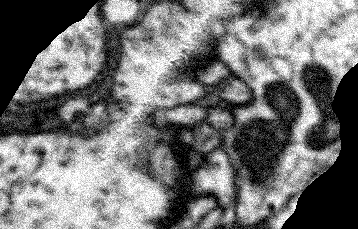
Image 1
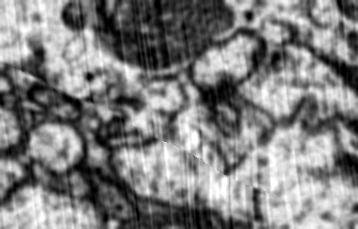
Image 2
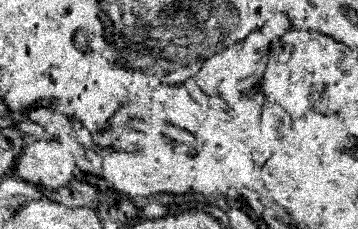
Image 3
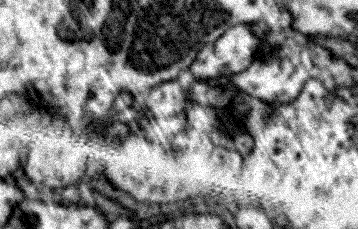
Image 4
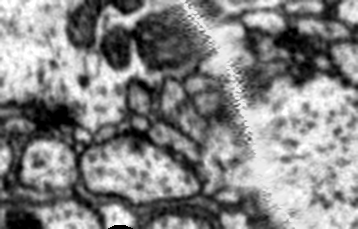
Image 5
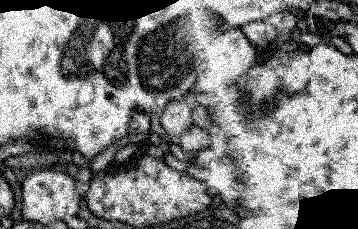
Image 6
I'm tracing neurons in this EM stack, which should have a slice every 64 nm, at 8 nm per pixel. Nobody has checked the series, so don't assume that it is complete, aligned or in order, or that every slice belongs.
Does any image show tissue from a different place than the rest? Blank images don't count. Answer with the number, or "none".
none

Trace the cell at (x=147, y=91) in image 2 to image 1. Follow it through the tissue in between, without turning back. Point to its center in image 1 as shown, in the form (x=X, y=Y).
(x=222, y=119)

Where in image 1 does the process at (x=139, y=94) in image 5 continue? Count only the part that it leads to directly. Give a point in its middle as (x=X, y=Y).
(x=231, y=89)

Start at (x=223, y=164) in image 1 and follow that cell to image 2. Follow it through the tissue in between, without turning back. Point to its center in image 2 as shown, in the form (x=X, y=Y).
(x=235, y=61)

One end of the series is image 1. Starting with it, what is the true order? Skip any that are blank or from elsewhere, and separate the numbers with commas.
1, 5, 6, 4, 2, 3

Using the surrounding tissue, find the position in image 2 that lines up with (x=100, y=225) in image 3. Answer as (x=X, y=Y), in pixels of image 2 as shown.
(x=102, y=220)

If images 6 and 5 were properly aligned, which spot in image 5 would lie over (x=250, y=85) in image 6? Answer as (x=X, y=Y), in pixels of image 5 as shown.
(x=253, y=78)

